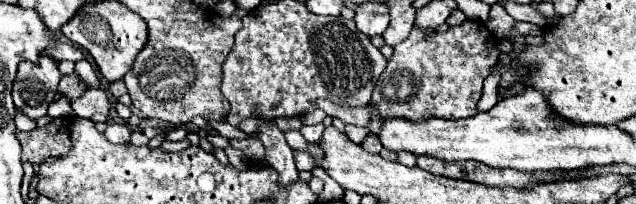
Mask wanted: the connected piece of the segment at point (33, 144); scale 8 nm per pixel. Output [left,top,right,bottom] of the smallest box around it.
[17,119,71,165]

